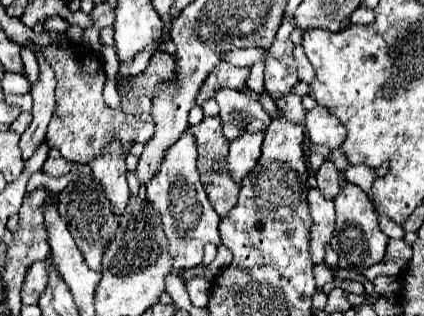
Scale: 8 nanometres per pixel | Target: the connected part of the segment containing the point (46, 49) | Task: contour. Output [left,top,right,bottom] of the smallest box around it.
[39,46,175,164]

